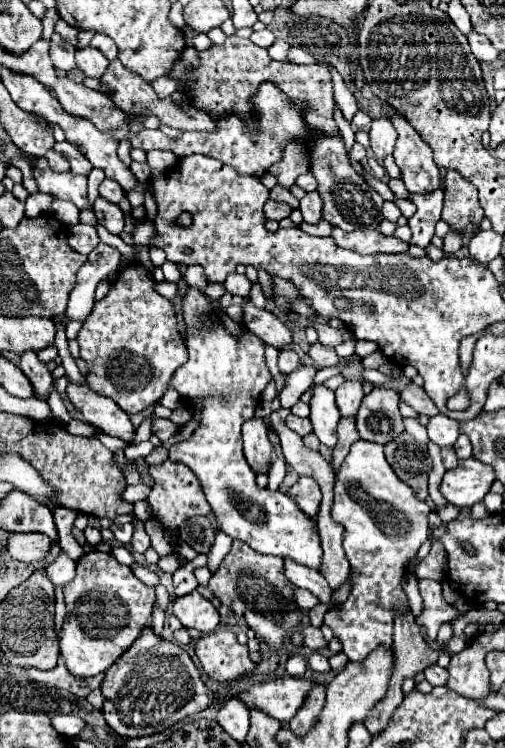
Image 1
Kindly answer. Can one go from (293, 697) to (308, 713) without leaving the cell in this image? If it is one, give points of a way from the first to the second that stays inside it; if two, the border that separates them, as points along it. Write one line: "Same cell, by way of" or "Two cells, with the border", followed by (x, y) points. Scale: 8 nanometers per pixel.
Two cells, with the border (287, 724), (299, 711), (299, 708), (303, 706), (309, 690), (316, 683)

